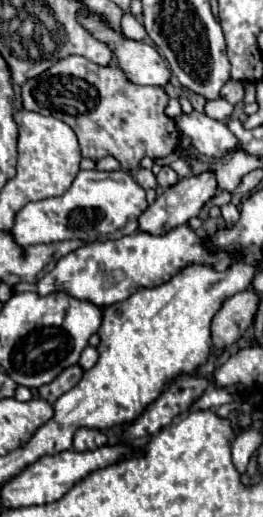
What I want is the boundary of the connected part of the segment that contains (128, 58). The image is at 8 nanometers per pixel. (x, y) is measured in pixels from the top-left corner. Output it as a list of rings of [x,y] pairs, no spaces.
[[[80,16],[80,22],[88,32],[112,46],[114,56],[130,82],[140,86],[166,86],[170,82],[172,72],[168,62],[154,46],[122,38],[108,24],[100,22],[98,16]]]

